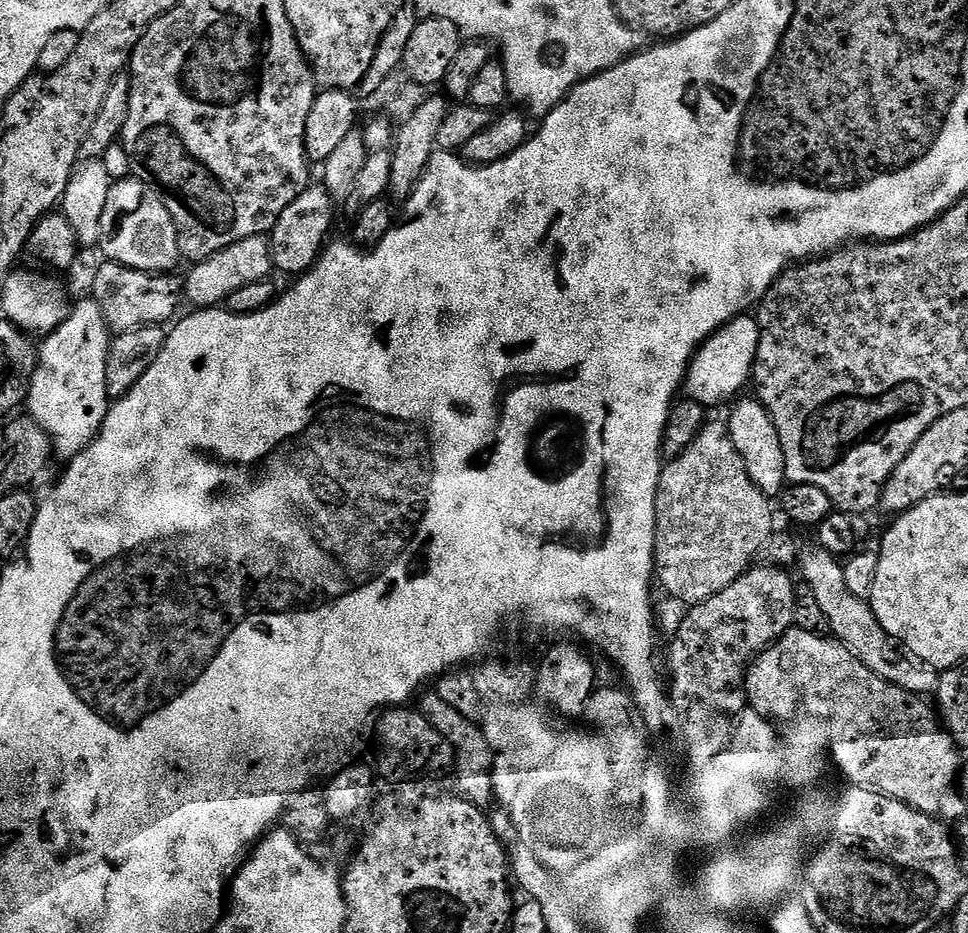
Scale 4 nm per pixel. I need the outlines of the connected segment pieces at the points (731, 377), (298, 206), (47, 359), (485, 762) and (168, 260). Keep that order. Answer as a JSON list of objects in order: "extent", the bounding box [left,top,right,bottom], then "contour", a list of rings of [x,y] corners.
[{"extent":[682,314,760,410],"contour":[[[752,314],[735,316],[729,324],[725,324],[723,328],[708,337],[696,349],[696,355],[688,364],[688,374],[682,385],[687,399],[712,410],[715,404],[720,404],[723,400],[731,401],[739,397],[743,393],[740,391],[743,390],[744,383],[747,385],[752,379],[752,367],[758,354],[759,337],[760,327],[755,315]]]},{"extent":[270,186,334,278],"contour":[[[310,186],[305,192],[298,194],[298,198],[294,198],[294,202],[286,206],[286,210],[282,210],[270,233],[272,263],[277,273],[285,272],[286,275],[292,276],[291,278],[296,278],[315,264],[329,239],[328,231],[332,228],[332,204],[334,205],[334,197],[327,188]]]},{"extent":[26,298,110,462],"contour":[[[85,298],[77,308],[75,305],[69,311],[62,326],[47,333],[43,340],[44,345],[41,343],[38,348],[36,373],[28,391],[26,408],[32,419],[37,420],[48,432],[48,436],[52,439],[53,453],[57,457],[61,456],[61,461],[67,462],[73,460],[80,451],[92,444],[94,437],[100,433],[100,427],[104,425],[104,419],[110,414],[110,397],[106,386],[110,329],[96,301]]]},{"extent":[418,690,494,810],"contour":[[[435,690],[428,691],[425,691],[419,697],[419,700],[421,700],[420,704],[418,703],[418,711],[424,715],[426,722],[430,722],[430,726],[434,726],[434,730],[438,730],[438,734],[442,734],[445,744],[450,749],[450,760],[456,763],[455,791],[474,806],[485,810],[491,809],[491,804],[494,804],[492,751],[490,750],[490,742],[486,742],[484,729],[480,727],[477,721],[464,718],[458,710],[454,710],[454,706],[450,706]]]},{"extent":[98,178,182,274],"contour":[[[135,178],[117,180],[113,183],[110,194],[106,194],[106,210],[102,210],[102,234],[98,252],[104,255],[105,261],[130,266],[134,270],[169,274],[177,271],[176,267],[182,264],[180,233],[176,231],[174,218],[170,218],[170,210],[157,189],[153,188],[151,184]]]}]

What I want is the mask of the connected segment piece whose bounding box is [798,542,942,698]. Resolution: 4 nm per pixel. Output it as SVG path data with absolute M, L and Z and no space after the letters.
M809 544L809 548L804 546L800 549L798 569L800 568L801 574L804 575L803 583L810 586L822 614L826 614L828 632L839 640L842 646L846 646L846 650L850 650L850 654L854 654L854 658L858 658L862 666L870 666L870 670L874 670L874 674L878 674L886 682L907 692L913 692L921 698L927 697L927 692L928 695L935 693L940 685L941 669L930 666L930 662L918 658L914 650L899 644L893 636L886 634L886 630L882 630L882 622L878 622L874 614L871 603L862 598L854 598L854 594L850 594L846 586L843 563L819 544Z

